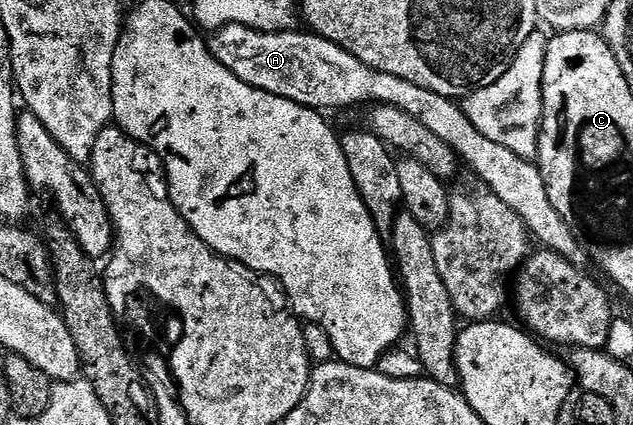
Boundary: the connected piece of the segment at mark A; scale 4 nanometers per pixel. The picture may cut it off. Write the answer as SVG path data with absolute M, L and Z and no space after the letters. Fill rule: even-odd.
M226 24L224 28L216 28L210 33L209 50L213 54L213 58L217 58L217 62L221 62L221 66L225 66L225 70L232 72L241 82L245 82L257 90L277 94L277 98L289 98L289 102L297 102L306 108L316 110L351 108L354 104L371 100L369 103L372 105L388 104L389 106L397 106L397 110L405 110L405 114L417 118L417 122L421 122L421 126L429 126L429 130L433 130L433 134L437 134L437 138L441 138L441 142L449 145L460 161L464 165L468 164L479 175L476 177L486 184L493 194L497 194L497 198L501 198L501 202L505 202L505 206L509 206L509 210L513 210L523 219L528 233L534 239L536 236L542 247L548 248L550 252L561 254L574 264L583 266L588 263L589 257L580 240L575 237L575 232L561 218L561 214L557 214L557 210L553 210L553 202L549 202L549 194L545 190L545 182L543 175L539 173L538 163L513 154L513 150L509 150L509 146L497 146L497 142L489 142L489 138L485 138L485 134L481 134L481 130L477 130L477 126L473 126L473 122L469 122L466 111L460 105L459 108L455 105L458 103L452 97L433 94L433 90L425 90L425 86L413 86L413 82L405 82L405 78L393 78L393 74L373 70L369 66L365 66L365 62L353 58L353 54L349 54L349 50L341 50L341 46L315 35L310 30L299 31L259 32L249 26Z

